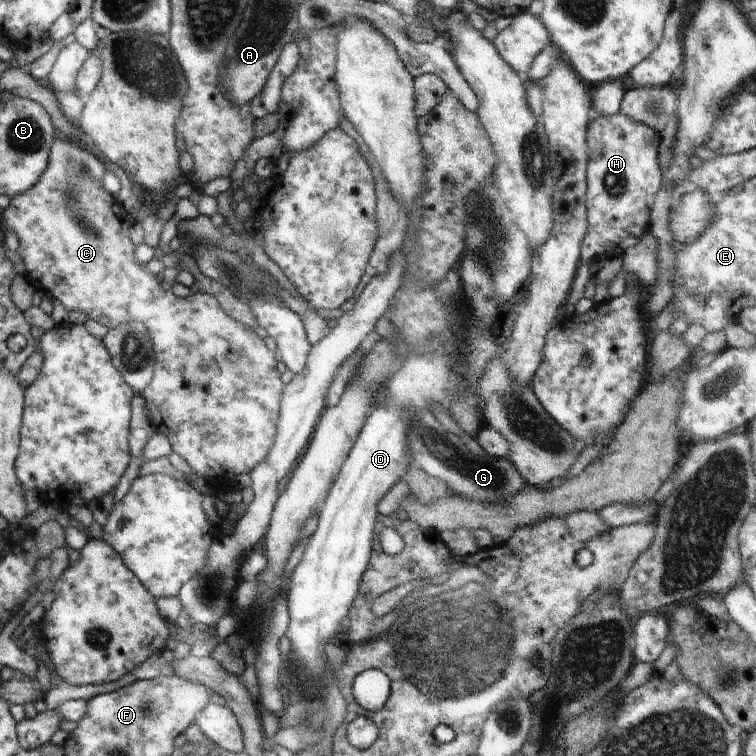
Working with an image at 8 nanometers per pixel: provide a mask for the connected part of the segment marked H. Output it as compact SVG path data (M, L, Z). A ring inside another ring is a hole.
M622 113L613 115L592 115L587 130L589 157L587 162L587 231L581 242L581 263L592 263L592 258L602 254L622 255L625 250L636 246L640 236L648 231L651 224L651 210L656 193L664 186L660 165L658 165L658 148L660 134L654 129L625 117Z

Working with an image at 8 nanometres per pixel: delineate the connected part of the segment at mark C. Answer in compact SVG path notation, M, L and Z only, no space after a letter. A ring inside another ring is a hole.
M66 138L55 140L50 152L49 164L46 165L46 170L44 170L38 182L28 188L27 192L12 197L8 206L3 210L3 221L6 224L6 230L12 230L16 234L16 238L18 238L18 248L15 251L19 254L21 265L23 266L20 274L23 274L33 286L44 290L48 296L55 300L60 300L66 310L82 310L82 312L88 314L88 318L100 322L100 324L107 326L109 329L113 329L122 323L134 321L138 321L145 326L148 338L153 346L155 365L150 382L145 389L141 390L141 395L147 401L149 419L154 432L165 434L168 437L173 452L190 464L196 477L202 477L213 485L216 483L228 485L233 482L234 477L238 476L238 474L250 474L255 466L258 466L268 456L269 450L275 443L280 403L285 391L285 384L280 379L281 373L276 369L279 357L267 339L258 336L254 329L246 327L228 315L220 307L214 295L194 293L186 298L178 298L178 295L175 295L172 290L166 291L161 288L161 278L154 275L146 267L146 263L138 262L134 255L138 245L132 243L128 230L130 230L132 223L135 222L135 218L128 214L128 211L114 196L103 189L103 178L107 172L106 164L102 159L92 154L86 147Z

